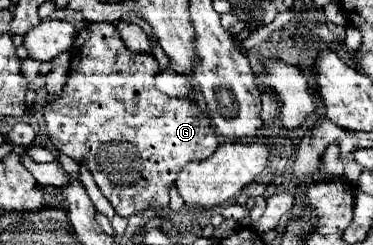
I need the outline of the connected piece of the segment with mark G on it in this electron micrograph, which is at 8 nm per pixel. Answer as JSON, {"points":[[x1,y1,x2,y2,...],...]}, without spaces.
{"points":[[88,23,78,31,72,53,72,69,60,95,46,101,44,123,50,141,64,155,80,161,94,175,102,195,112,203,120,217,146,211,166,211,170,205,170,187,176,175,192,161,208,159,220,145,214,127,192,99,168,97,154,89,154,73,160,65,150,53,130,51,114,23]]}

